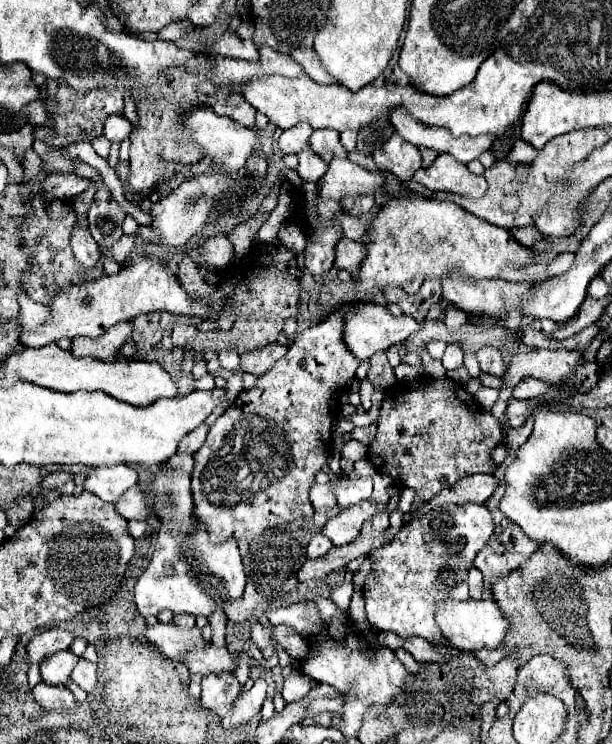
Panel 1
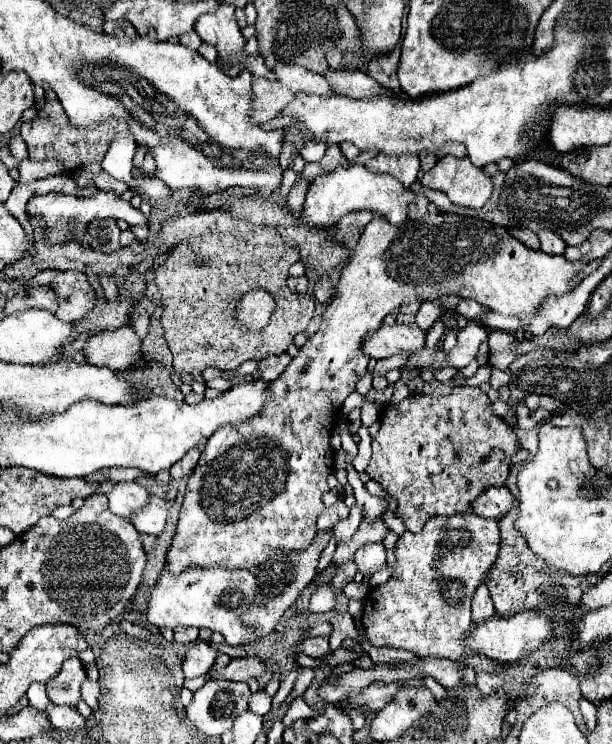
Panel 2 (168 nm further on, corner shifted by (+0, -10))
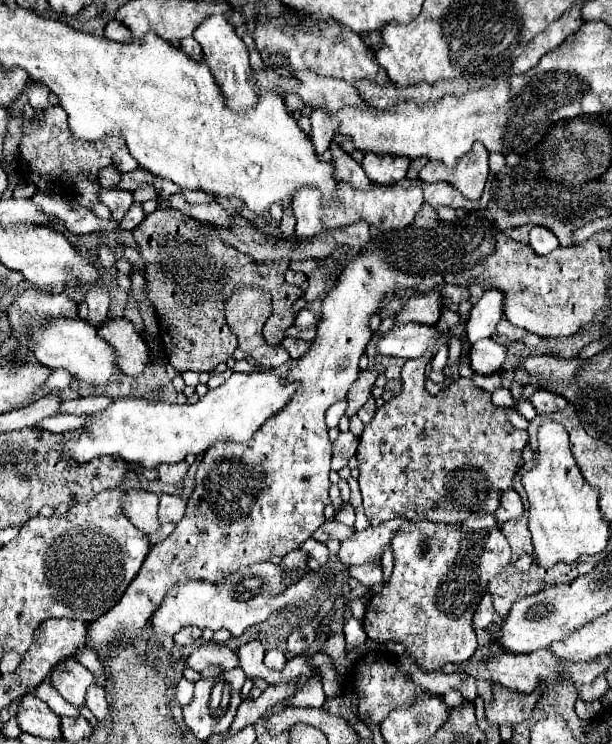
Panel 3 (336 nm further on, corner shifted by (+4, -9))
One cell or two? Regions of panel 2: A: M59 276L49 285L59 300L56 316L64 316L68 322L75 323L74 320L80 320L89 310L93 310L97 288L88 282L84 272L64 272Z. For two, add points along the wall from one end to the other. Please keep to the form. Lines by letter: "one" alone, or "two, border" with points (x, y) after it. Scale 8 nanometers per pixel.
A: one

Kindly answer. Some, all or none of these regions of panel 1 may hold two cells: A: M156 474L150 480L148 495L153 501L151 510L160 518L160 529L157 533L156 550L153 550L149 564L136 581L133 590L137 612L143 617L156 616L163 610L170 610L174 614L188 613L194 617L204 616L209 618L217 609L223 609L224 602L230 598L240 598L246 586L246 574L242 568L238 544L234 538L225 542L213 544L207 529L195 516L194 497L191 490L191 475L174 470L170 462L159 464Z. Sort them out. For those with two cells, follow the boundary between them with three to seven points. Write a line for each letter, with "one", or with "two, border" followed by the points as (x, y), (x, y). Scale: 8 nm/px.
A: one

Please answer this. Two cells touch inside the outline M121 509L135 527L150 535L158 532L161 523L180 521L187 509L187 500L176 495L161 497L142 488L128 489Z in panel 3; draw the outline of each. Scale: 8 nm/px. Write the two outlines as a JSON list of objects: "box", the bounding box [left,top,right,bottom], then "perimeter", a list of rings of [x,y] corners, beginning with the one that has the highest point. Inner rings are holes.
[{"box":[121,489,161,534],"perimeter":[[[128,489],[121,509],[126,518],[135,527],[147,533],[155,534],[161,526],[157,512],[159,512],[159,496],[141,489]]]},{"box":[159,495,187,524],"perimeter":[[[176,495],[159,496],[159,522],[176,524],[182,519],[185,510],[187,509],[187,500]]]}]

